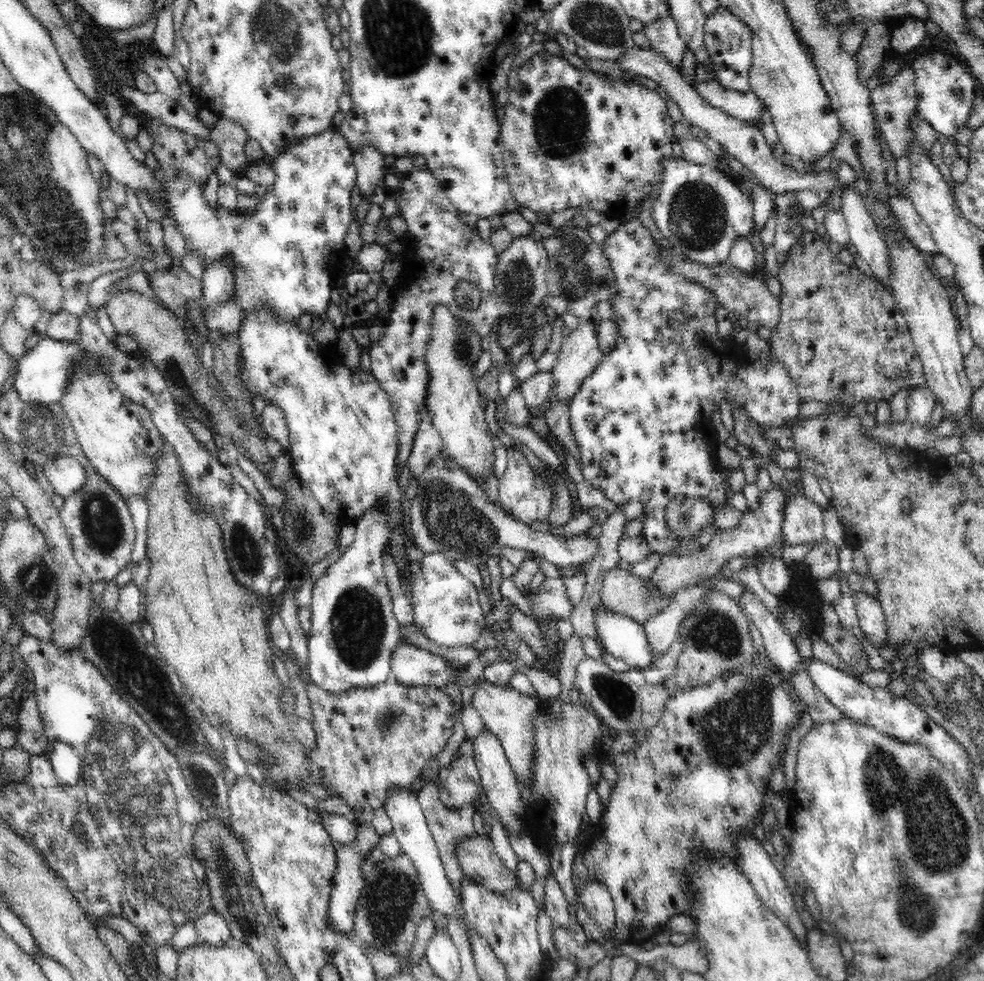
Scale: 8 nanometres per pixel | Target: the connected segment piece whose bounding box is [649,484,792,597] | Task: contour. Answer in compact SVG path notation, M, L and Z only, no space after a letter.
M774 484L763 493L760 506L756 510L743 513L739 525L714 534L710 545L690 556L662 555L659 564L650 579L652 591L662 597L672 597L681 588L694 586L702 577L718 574L722 565L732 558L763 554L783 540L783 508L788 497L788 488L778 488Z

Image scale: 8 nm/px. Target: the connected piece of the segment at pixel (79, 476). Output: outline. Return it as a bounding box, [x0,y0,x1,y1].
[44,456,87,498]

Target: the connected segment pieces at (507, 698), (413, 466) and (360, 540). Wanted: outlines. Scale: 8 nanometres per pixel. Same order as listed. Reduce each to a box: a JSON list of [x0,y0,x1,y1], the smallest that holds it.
[[474,682,542,784],[407,414,442,482],[308,510,402,694]]

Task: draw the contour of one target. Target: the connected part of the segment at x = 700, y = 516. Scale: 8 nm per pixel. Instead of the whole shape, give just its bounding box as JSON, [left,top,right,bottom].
[666,496,714,540]

